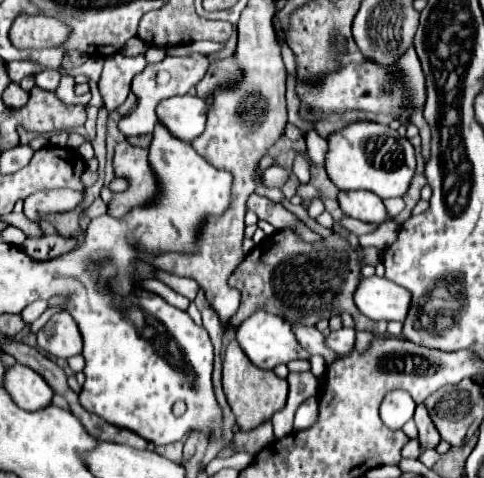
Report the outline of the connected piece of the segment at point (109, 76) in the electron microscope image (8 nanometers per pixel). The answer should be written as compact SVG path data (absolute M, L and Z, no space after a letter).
M112 54L104 60L104 70L98 80L100 94L104 98L104 108L112 114L128 96L132 78L146 66L144 54L136 58L126 58L122 54Z

